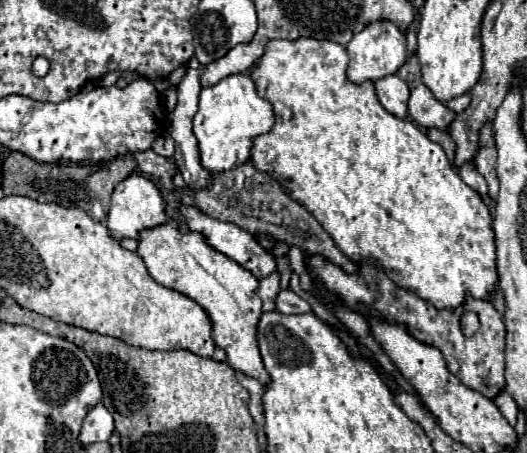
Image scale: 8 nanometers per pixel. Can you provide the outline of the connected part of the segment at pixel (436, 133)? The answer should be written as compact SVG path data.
M428 128L426 136L428 136L432 142L436 142L436 144L440 144L440 146L444 148L444 152L446 152L446 156L448 156L450 162L454 160L454 148L456 148L456 146L454 146L452 138L450 138L446 132L442 132L442 130L438 130L438 128Z

